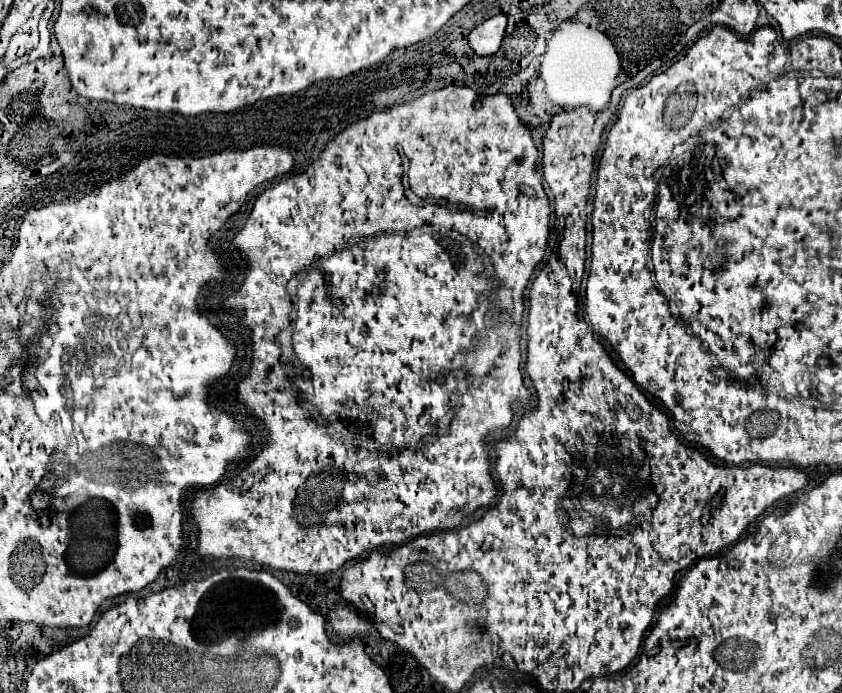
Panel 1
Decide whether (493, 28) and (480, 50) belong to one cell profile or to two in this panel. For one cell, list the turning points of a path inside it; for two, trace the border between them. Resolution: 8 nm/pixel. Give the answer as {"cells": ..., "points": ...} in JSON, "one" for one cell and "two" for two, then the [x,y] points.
{"cells":"one","points":[[488,39]]}

